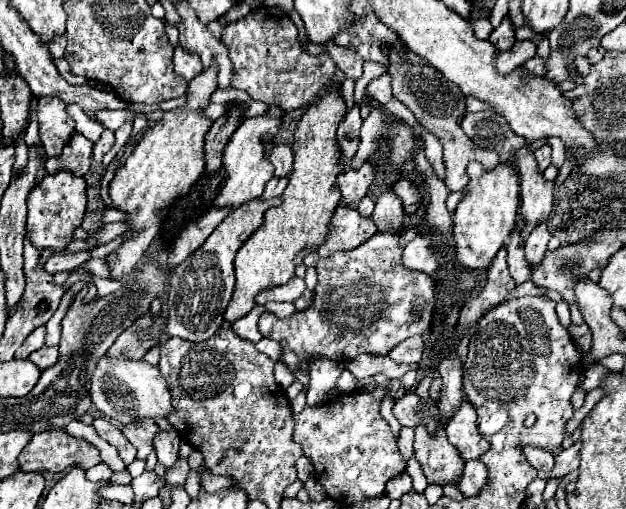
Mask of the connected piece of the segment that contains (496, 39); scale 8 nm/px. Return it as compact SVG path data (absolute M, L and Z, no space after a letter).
M504 17L504 21L500 23L500 27L496 27L494 31L492 31L492 35L488 37L488 41L496 47L496 49L500 49L498 53L504 53L504 51L508 51L508 47L512 47L514 45L514 29L512 29L512 23L510 23L510 19L508 17Z

